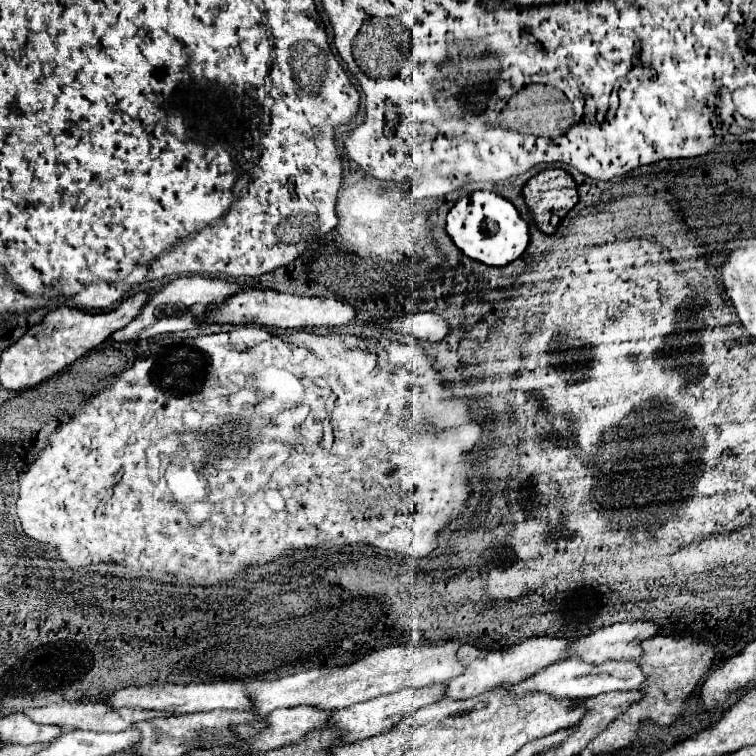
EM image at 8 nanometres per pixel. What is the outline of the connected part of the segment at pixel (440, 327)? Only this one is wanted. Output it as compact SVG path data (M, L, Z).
M417 312L417 314L399 316L393 320L385 320L383 326L393 328L399 334L413 336L417 340L429 340L429 342L443 340L449 334L449 322L443 316L433 312Z

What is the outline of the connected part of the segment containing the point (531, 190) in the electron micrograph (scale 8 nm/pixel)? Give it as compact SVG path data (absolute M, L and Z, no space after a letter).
M561 168L543 170L533 176L525 184L523 196L537 228L545 234L553 234L567 212L579 202L575 180Z

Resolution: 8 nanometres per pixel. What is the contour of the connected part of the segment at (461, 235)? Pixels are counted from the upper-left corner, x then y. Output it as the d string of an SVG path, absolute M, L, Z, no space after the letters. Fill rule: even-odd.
M473 192L467 198L461 198L447 214L447 234L451 236L451 240L455 242L457 248L461 248L461 252L477 262L483 262L487 266L499 266L499 252L503 252L503 244L507 244L507 236L511 236L511 220L507 220L507 212L511 212L511 220L515 220L515 216L519 216L519 210L505 200L503 196L495 194L495 192ZM489 226L499 226L497 232L493 232Z

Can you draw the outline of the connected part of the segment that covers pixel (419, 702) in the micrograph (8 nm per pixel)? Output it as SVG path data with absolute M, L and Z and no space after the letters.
M433 684L433 686L425 686L425 688L405 688L405 690L399 690L393 694L385 694L385 696L367 700L367 702L359 702L359 704L335 710L331 716L331 726L345 730L347 734L343 740L347 740L347 742L371 738L371 736L377 736L377 734L391 730L395 724L409 718L415 710L437 702L439 696L443 696L443 684Z

